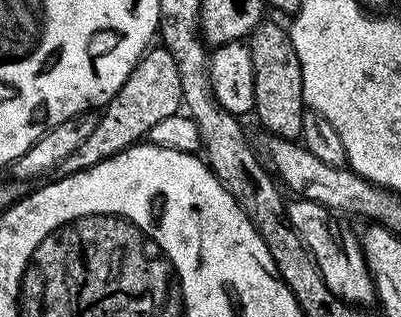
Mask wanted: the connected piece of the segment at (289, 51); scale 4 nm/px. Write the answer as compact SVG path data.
M265 20L255 29L249 39L251 55L253 56L253 92L255 93L254 117L259 117L259 122L276 138L288 140L298 139L301 135L303 112L303 81L301 80L301 60L297 60L297 52L291 43L291 35L286 29L283 30L277 23Z

